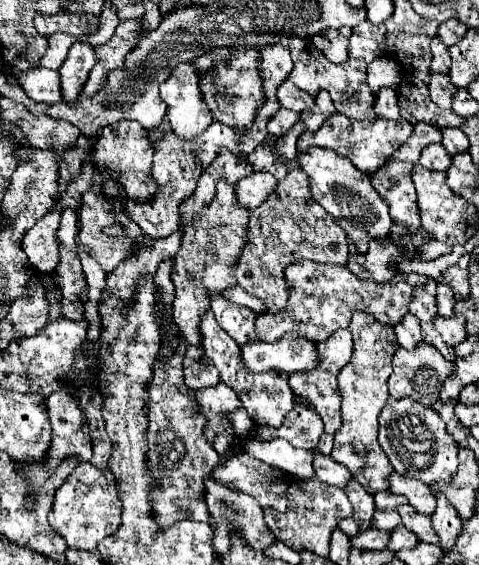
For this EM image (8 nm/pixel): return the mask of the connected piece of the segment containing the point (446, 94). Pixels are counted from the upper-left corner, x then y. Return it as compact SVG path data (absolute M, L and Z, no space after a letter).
M432 74L430 80L430 98L440 108L452 108L452 98L456 96L458 88L450 82L446 74Z

